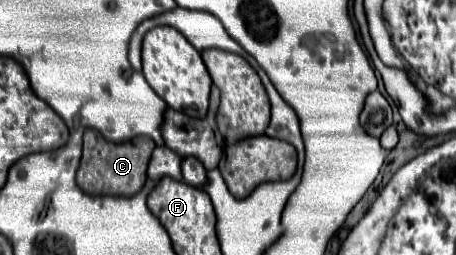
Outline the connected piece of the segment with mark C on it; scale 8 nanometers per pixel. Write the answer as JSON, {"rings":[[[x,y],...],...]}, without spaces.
{"rings":[[[85,129],[83,157],[77,171],[77,185],[89,195],[135,195],[147,179],[147,163],[155,141],[151,137],[133,137],[123,143],[105,141],[95,129]]]}

